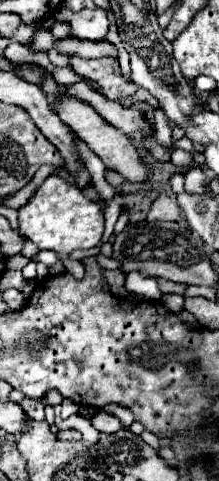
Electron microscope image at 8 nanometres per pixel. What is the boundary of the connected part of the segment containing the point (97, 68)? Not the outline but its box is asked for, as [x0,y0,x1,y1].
[72,58,136,100]

